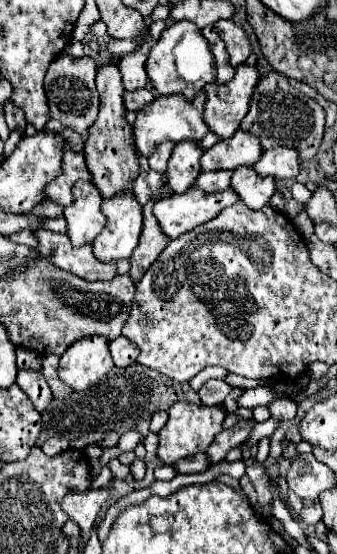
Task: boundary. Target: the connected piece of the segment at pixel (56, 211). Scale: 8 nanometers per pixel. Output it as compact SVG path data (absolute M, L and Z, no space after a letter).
M44 200L44 202L40 202L40 206L34 212L40 214L42 218L58 218L58 216L62 216L64 208L52 200Z

